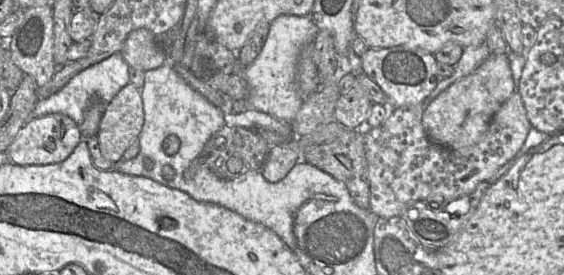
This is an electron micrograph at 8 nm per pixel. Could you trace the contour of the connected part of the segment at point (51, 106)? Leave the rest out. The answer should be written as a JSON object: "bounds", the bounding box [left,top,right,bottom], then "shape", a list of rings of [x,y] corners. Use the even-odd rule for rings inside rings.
{"bounds":[31,53,130,126],"shape":[[[114,53],[103,61],[94,64],[75,75],[62,89],[45,99],[39,99],[31,117],[41,117],[51,113],[61,113],[74,120],[79,126],[84,120],[86,109],[95,97],[108,104],[118,92],[130,83],[130,66],[121,53]]]}

